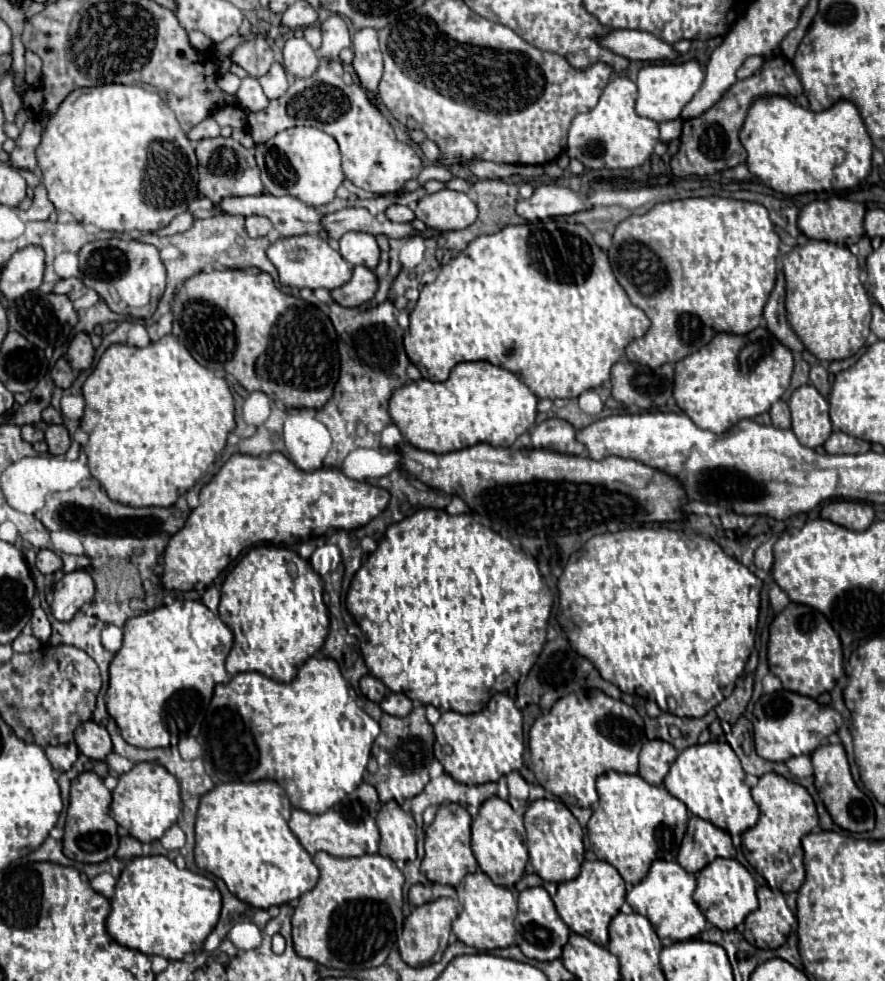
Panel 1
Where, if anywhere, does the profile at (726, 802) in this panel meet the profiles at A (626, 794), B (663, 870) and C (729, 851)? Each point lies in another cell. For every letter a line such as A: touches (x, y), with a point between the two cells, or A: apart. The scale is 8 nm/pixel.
A: touches (677, 798)
B: apart
C: touches (713, 825)

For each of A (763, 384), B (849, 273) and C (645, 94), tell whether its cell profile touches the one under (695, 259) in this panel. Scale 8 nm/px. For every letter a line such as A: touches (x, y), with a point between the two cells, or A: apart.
A: touches (713, 338)
B: touches (779, 262)
C: apart

